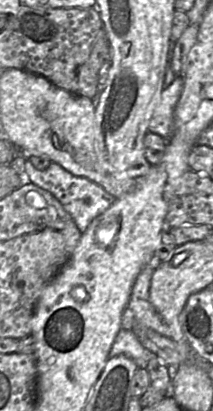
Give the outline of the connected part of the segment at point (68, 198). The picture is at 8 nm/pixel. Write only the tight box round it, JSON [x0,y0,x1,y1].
[23,159,116,234]

